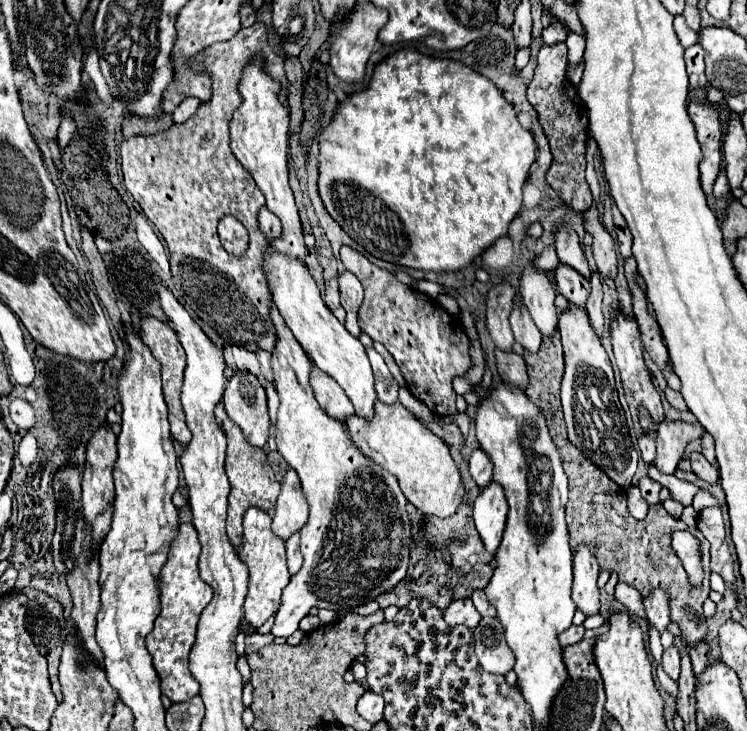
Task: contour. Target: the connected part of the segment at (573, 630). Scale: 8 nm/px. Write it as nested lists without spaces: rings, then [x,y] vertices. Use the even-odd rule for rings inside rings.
[[[569,626],[565,632],[559,634],[559,644],[563,648],[571,646],[571,644],[577,644],[579,640],[583,640],[583,632],[585,632],[583,626]]]

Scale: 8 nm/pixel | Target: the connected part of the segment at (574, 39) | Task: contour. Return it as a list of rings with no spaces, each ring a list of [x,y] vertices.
[[[569,32],[567,38],[567,48],[569,48],[569,64],[579,64],[583,62],[583,52],[585,52],[585,38],[579,34]]]

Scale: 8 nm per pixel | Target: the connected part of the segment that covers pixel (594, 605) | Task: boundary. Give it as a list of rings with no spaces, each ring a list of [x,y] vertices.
[[[579,546],[573,554],[573,600],[587,616],[599,614],[599,564],[587,546]]]

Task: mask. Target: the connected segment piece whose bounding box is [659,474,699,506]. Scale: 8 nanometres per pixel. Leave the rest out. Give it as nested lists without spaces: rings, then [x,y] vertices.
[[[667,474],[661,476],[659,484],[665,486],[665,488],[669,490],[671,498],[673,498],[675,502],[681,502],[683,506],[689,506],[691,500],[693,500],[693,494],[697,494],[697,490],[699,490],[695,484],[685,482],[685,480],[679,480],[679,478],[675,478],[675,476],[667,476]]]

